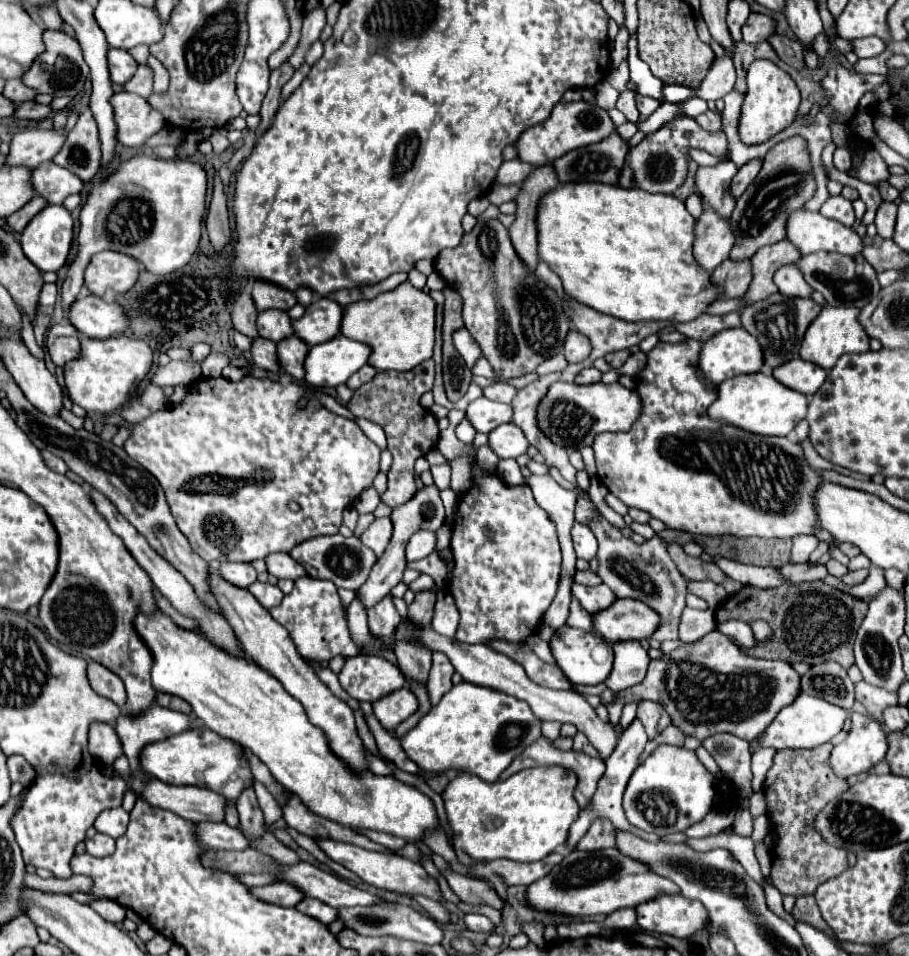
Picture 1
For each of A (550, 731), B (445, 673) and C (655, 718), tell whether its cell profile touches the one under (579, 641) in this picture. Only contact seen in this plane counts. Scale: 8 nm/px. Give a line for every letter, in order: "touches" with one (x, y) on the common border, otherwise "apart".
A: apart
B: apart
C: apart

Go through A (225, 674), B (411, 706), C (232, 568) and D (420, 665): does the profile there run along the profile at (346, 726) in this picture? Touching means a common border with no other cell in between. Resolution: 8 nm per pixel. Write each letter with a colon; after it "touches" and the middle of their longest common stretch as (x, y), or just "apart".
A: touches (306, 715)
B: apart
C: touches (229, 582)
D: apart

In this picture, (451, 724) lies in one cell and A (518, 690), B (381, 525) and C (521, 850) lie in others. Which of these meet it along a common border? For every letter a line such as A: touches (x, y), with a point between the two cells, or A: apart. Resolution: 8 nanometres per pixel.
A: touches (508, 694)
B: apart
C: touches (476, 776)

